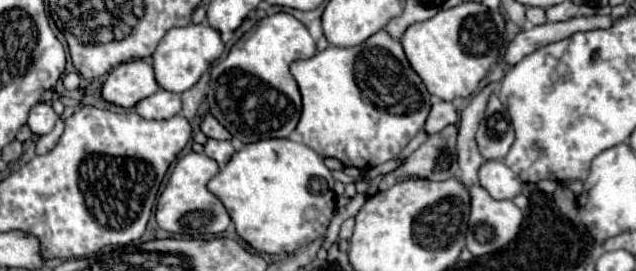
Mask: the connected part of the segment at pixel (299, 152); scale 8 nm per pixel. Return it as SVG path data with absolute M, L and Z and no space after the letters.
M263 139L237 151L207 189L225 205L241 239L261 253L281 255L325 235L335 213L333 183L323 157L311 147L291 139Z

